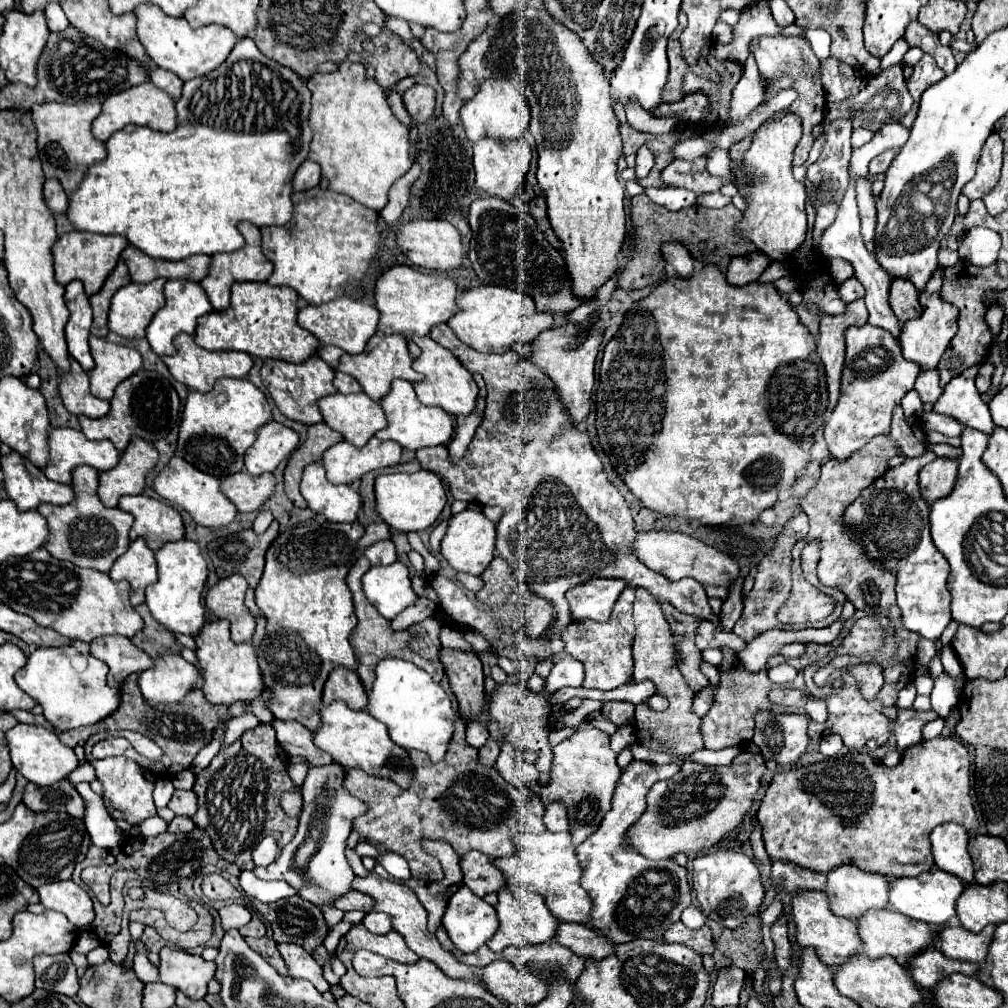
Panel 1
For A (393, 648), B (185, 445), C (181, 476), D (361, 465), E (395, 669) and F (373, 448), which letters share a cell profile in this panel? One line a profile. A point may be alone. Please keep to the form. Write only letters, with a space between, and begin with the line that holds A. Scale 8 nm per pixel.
A
B
C
D F
E

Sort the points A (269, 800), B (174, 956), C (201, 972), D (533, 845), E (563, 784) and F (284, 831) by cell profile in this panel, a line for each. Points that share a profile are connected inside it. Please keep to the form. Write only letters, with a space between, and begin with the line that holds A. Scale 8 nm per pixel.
A F
B C
D
E

